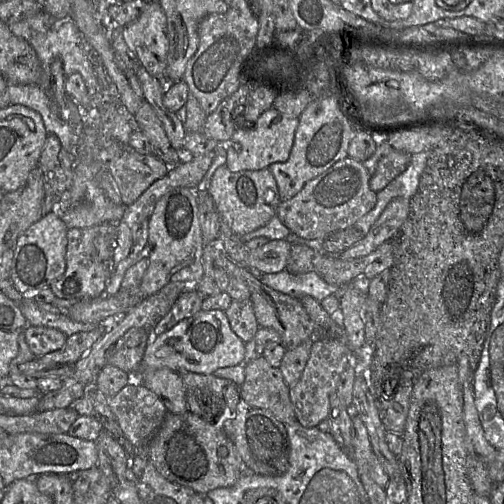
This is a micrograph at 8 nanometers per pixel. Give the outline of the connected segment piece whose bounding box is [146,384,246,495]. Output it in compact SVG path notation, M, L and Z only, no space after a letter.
M231 384L230 387L223 390L223 398L226 402L224 413L220 420L213 425L189 411L182 414L167 412L162 425L146 445L149 463L156 468L163 478L174 484L190 488L200 495L206 495L209 491L217 488L231 487L238 481L246 468L239 452L227 437L223 427L226 420L235 416L240 399L238 388Z

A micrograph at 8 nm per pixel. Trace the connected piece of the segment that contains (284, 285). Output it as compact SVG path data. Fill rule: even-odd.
M286 270L279 273L261 274L259 280L264 285L283 294L301 299L311 296L318 302L330 295L339 295L343 287L326 283L314 272L292 274Z

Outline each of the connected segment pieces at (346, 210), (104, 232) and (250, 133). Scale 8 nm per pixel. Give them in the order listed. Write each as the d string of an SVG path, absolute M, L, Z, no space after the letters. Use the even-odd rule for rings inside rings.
M346 157L336 162L329 169L309 180L299 193L289 200L279 204L277 217L290 230L291 237L304 240L323 241L333 232L354 226L376 204L376 193L370 189L371 175L362 162Z
M102 223L88 228L70 228L67 231L66 269L64 274L50 284L57 298L93 299L105 295L107 280L112 271L114 250L117 246L118 223Z
M275 108L264 111L250 128L236 128L231 139L226 143L226 167L231 172L244 170L262 170L273 163L288 160L294 142L299 118L291 118Z

